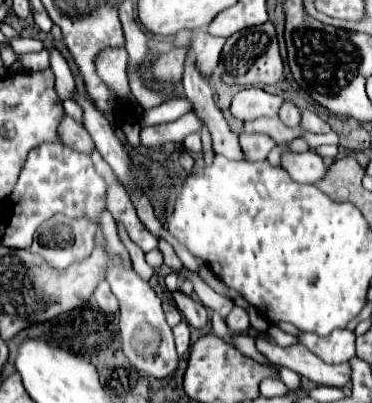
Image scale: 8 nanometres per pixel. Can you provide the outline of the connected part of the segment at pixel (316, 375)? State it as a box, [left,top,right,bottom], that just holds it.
[257,337,351,385]

